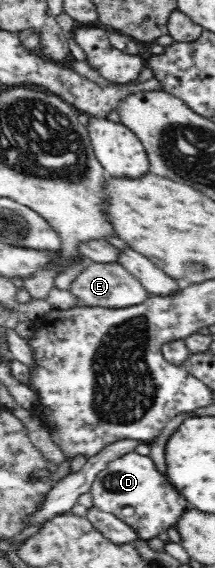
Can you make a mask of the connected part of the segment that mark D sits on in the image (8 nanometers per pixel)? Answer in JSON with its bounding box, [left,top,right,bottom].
[90,452,184,540]

